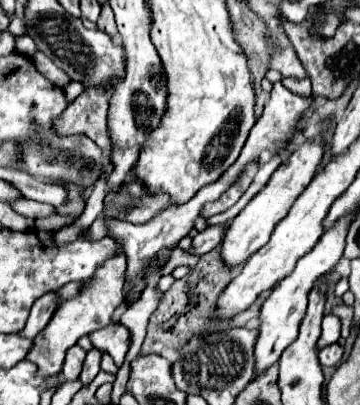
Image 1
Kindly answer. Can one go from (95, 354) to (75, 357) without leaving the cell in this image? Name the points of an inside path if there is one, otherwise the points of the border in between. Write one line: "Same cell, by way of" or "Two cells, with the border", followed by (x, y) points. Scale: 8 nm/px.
Two cells, with the border (79, 379), (85, 357), (87, 356), (87, 351)

